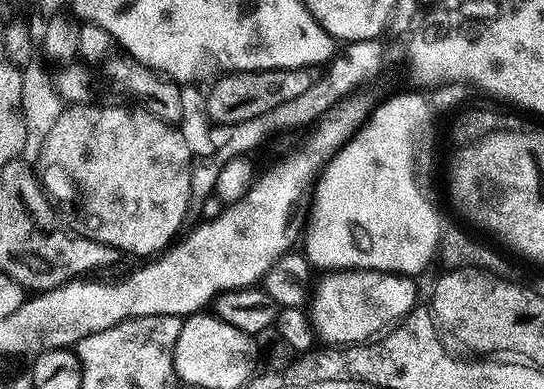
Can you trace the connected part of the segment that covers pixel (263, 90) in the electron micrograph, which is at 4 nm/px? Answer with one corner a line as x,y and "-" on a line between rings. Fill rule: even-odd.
305,67
222,73
209,84
211,87
206,91
206,115
211,119
211,124
220,126
234,126
238,122
250,121
277,112
278,107
285,108
300,93
307,92
314,79
315,76

